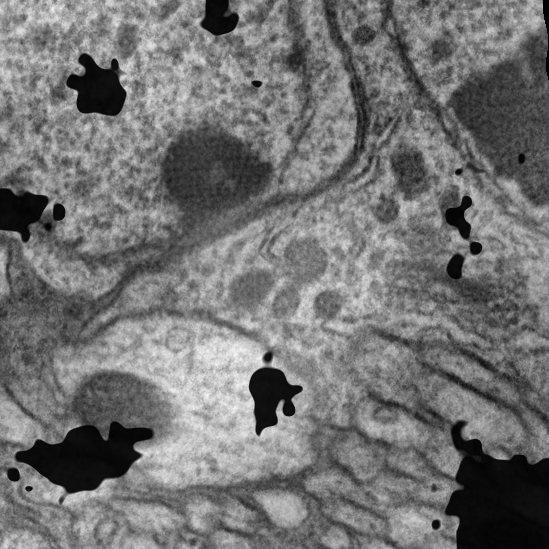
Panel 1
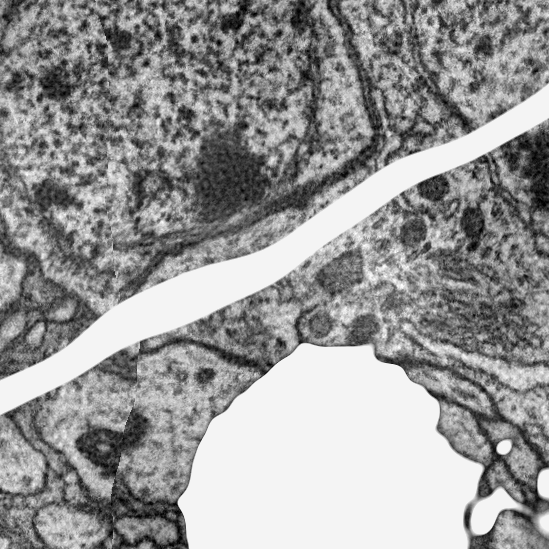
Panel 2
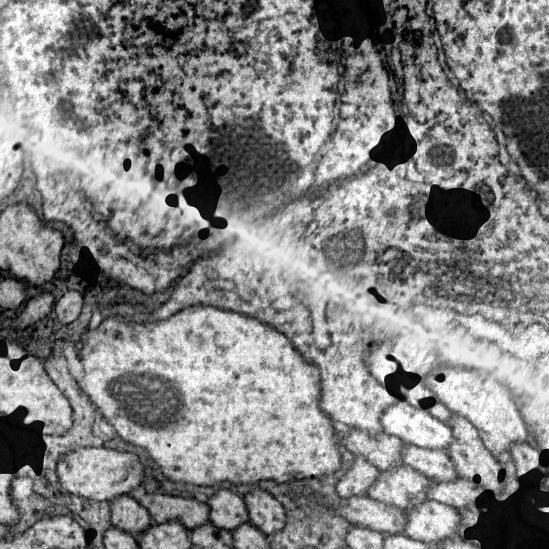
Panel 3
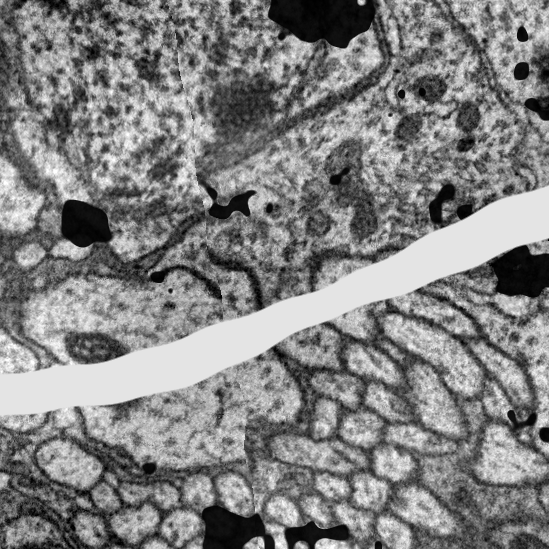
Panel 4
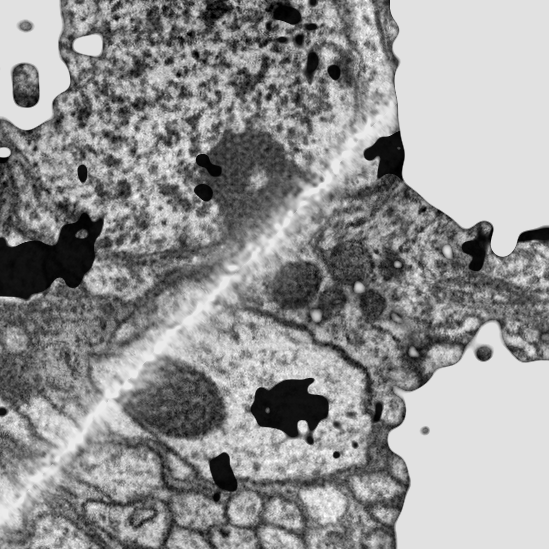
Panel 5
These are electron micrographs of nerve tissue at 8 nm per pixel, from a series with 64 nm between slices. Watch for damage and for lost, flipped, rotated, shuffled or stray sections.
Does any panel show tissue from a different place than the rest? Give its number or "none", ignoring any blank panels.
none

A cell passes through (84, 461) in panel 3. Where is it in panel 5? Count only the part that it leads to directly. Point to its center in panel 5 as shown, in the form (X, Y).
(124, 472)

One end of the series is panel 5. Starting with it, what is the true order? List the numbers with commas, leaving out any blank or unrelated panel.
5, 1, 3, 2, 4

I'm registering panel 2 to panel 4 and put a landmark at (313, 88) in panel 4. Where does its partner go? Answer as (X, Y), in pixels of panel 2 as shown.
(301, 162)

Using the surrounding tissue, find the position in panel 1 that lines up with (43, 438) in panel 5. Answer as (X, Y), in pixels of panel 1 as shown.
(12, 441)

